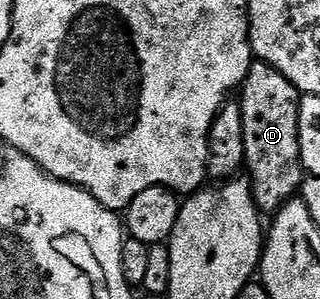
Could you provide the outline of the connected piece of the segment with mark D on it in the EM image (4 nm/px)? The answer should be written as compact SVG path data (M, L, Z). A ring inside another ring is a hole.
M261 62L251 64L240 89L244 114L245 171L254 190L254 200L266 214L277 213L283 204L299 195L302 187L304 173L298 137L302 97L303 93L292 86L280 70Z

